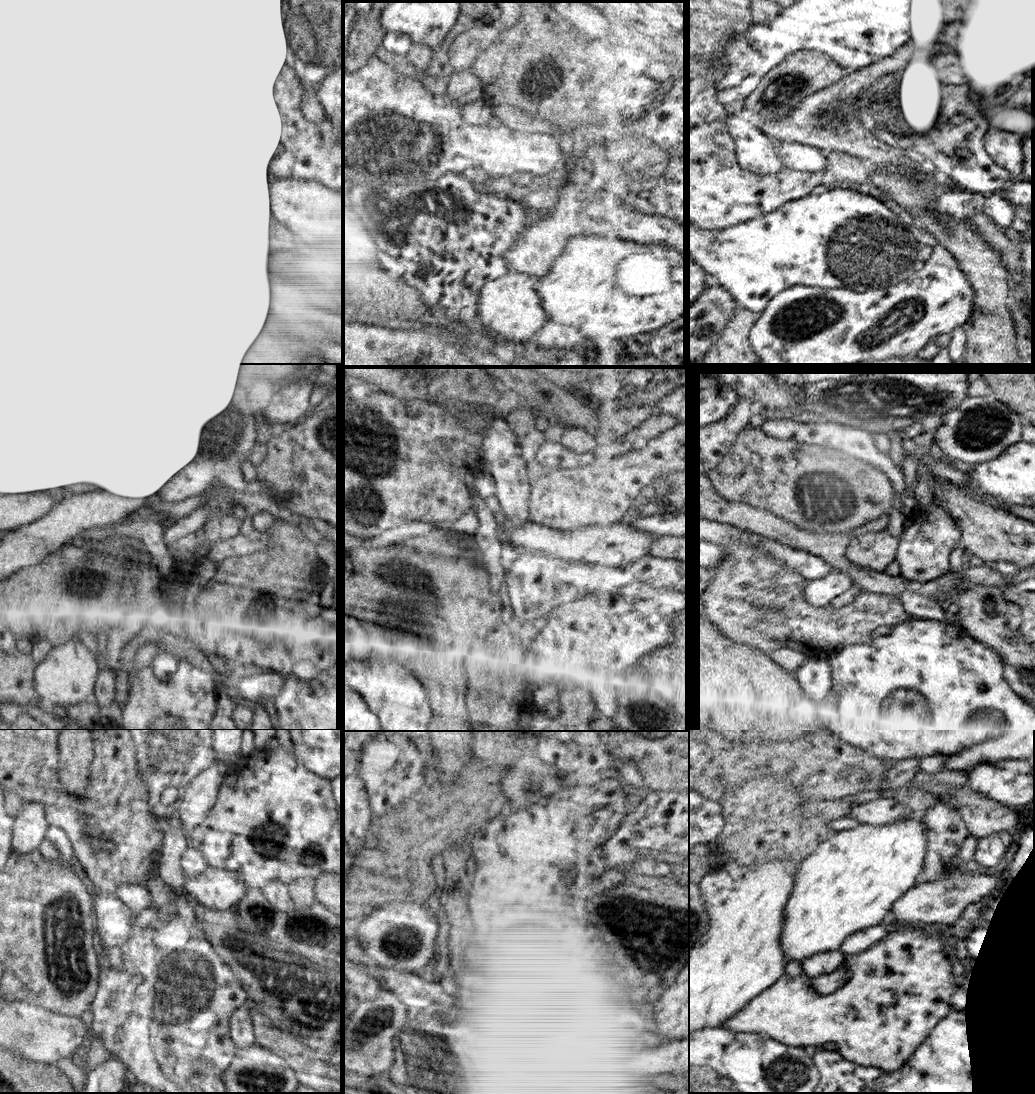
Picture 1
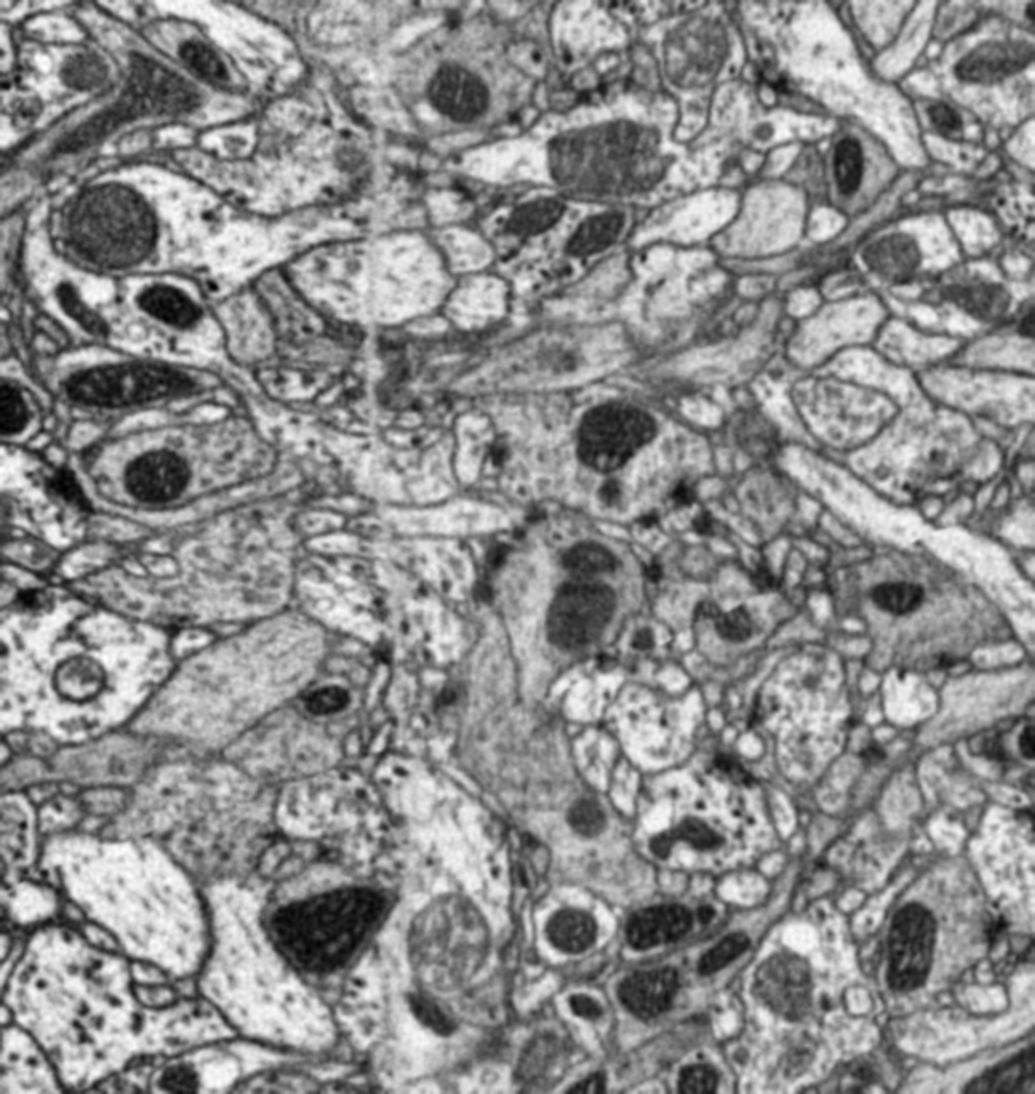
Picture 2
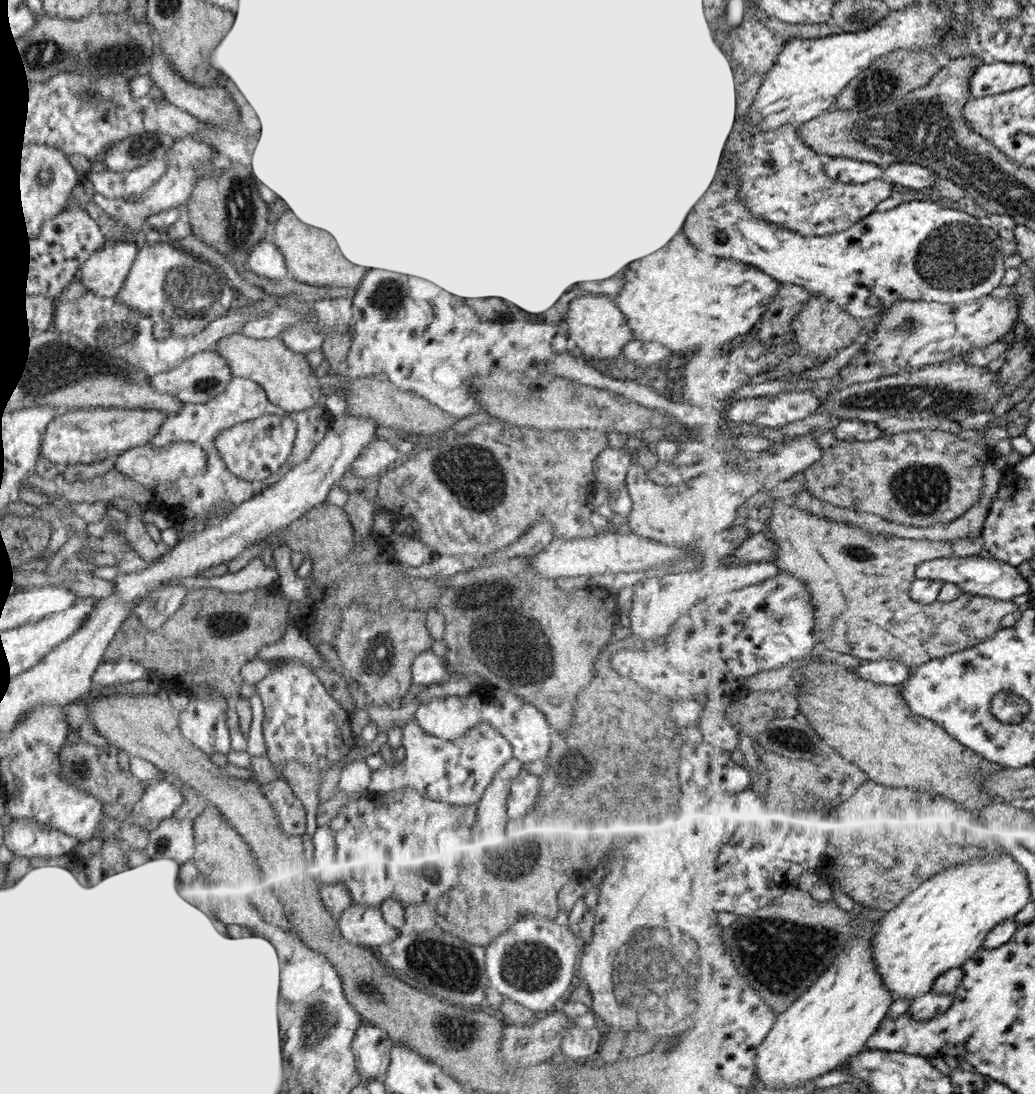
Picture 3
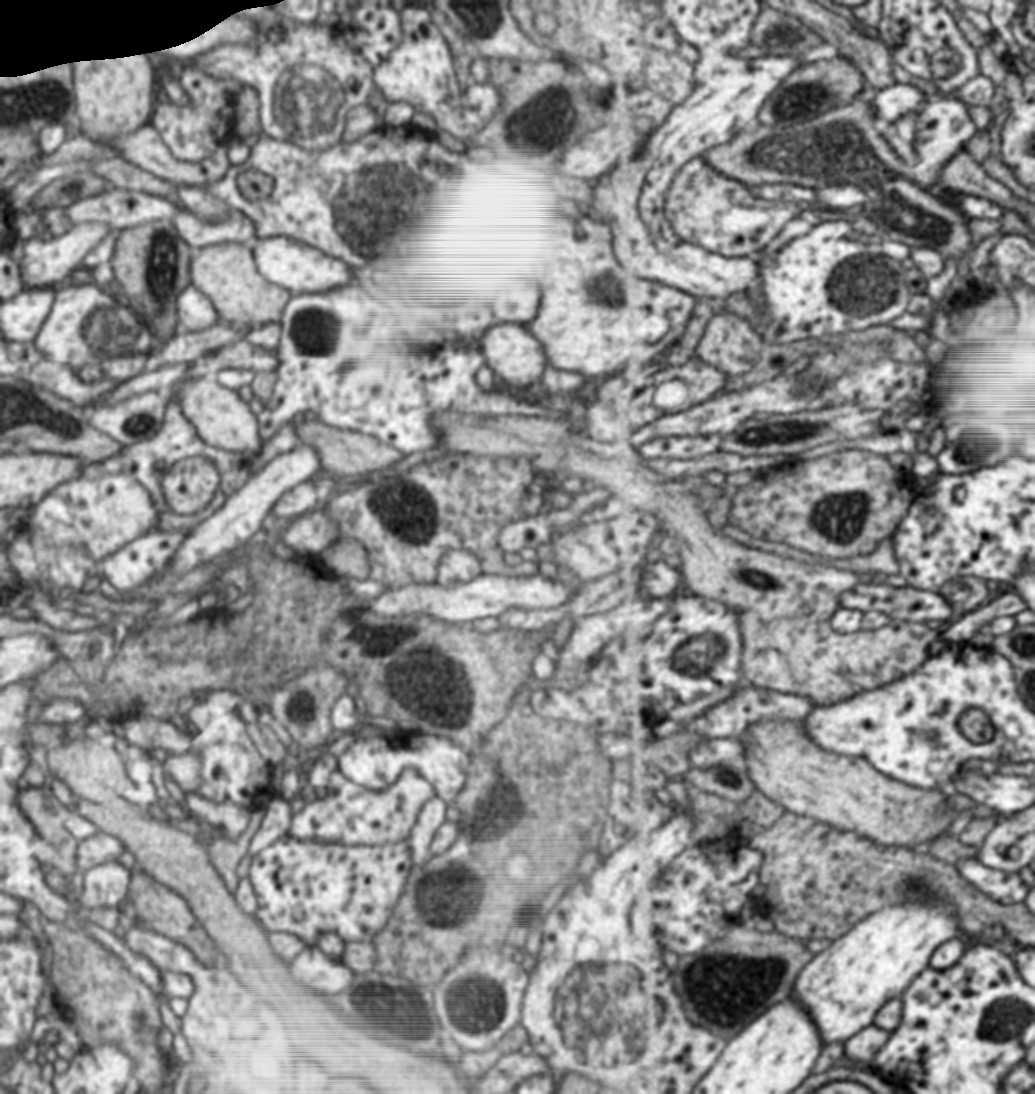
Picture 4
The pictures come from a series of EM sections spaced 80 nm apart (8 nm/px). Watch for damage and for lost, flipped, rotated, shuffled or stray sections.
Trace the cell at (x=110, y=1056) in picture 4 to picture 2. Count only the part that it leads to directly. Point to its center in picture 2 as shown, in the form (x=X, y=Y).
(x=992, y=999)

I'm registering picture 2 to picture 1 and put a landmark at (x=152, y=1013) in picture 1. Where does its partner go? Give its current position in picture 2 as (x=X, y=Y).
(x=818, y=1014)

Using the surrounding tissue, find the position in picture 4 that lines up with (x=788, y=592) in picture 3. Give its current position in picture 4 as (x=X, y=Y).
(x=707, y=626)

